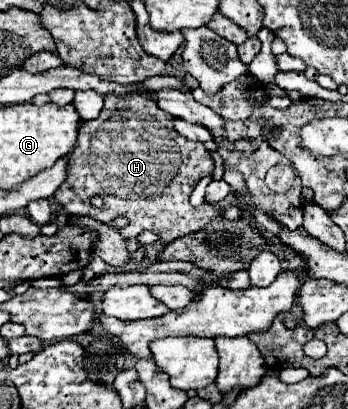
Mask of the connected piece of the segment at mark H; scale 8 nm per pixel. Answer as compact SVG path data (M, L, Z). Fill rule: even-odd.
M105 95L105 107L97 119L81 121L79 127L79 141L75 151L69 155L67 165L67 179L63 185L55 191L53 201L65 209L71 217L73 215L89 215L97 221L111 223L117 215L127 219L127 225L117 229L121 231L121 237L135 239L141 231L153 231L161 243L171 243L177 237L183 237L187 233L203 229L207 223L215 221L223 215L223 211L203 201L199 207L193 207L189 203L189 195L199 183L199 179L213 175L213 161L207 155L207 147L197 141L189 141L183 135L179 135L173 127L175 117L161 111L157 107L157 101L151 99L151 95ZM93 197L103 197L103 207L95 209L91 205Z

